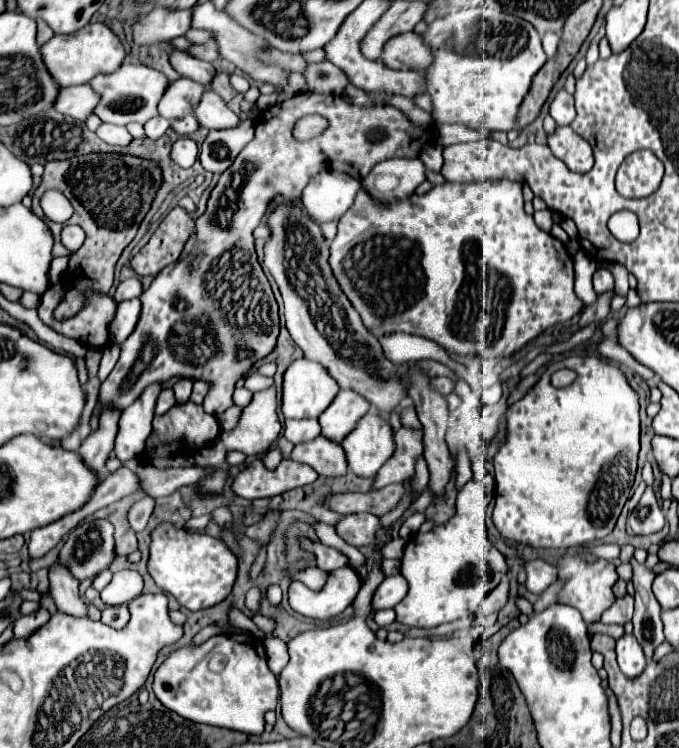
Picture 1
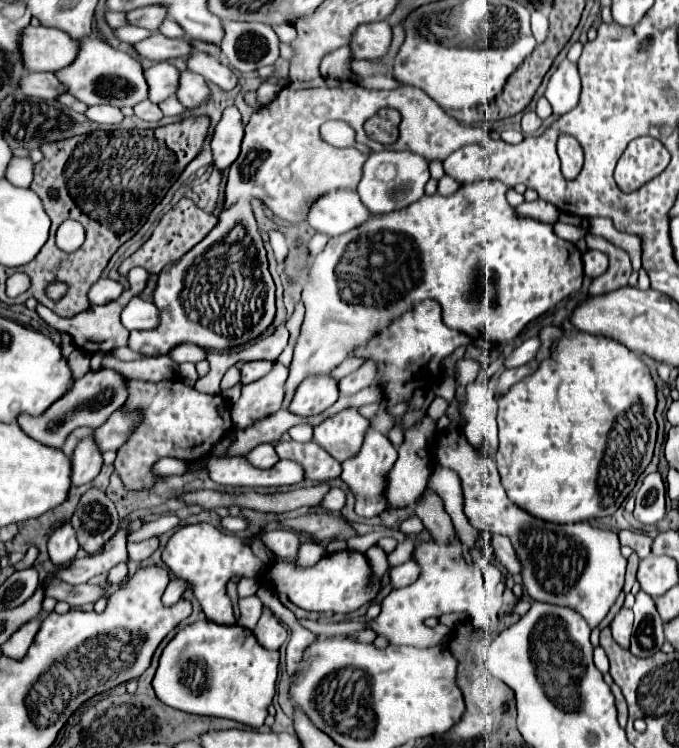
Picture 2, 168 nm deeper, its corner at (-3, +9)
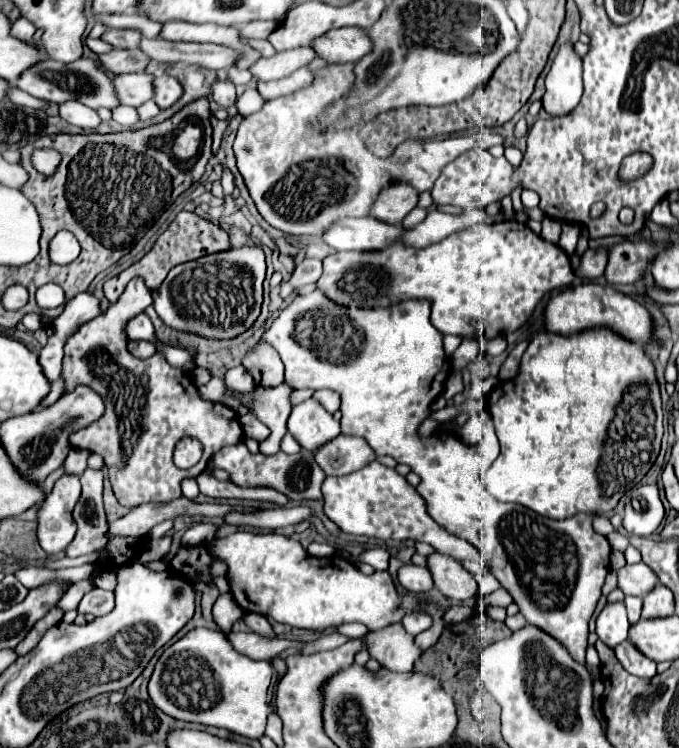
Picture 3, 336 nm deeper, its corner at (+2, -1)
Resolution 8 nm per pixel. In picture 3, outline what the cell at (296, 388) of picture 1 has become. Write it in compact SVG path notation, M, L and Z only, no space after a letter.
M309 398L297 406L293 406L289 422L289 434L305 448L317 450L325 442L333 440L341 432L341 424L333 420L333 416L315 400Z

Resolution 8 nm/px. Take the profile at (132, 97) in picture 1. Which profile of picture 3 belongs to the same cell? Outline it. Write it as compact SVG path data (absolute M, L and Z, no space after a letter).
M79 58L75 62L57 62L57 60L43 60L39 62L37 66L33 66L31 70L27 70L17 82L15 86L35 98L41 98L41 100L47 100L47 102L55 102L55 104L61 104L61 102L69 102L69 100L77 100L93 110L99 110L99 108L117 108L121 102L117 102L117 90L113 90L113 76L101 66L97 64L95 60L91 58Z

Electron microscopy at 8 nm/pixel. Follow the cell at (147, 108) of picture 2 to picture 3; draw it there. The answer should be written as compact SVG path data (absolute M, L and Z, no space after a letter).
M117 106L111 112L113 112L113 120L119 122L119 124L123 124L123 126L127 126L127 128L131 128L131 126L135 126L139 122L139 114L131 106Z

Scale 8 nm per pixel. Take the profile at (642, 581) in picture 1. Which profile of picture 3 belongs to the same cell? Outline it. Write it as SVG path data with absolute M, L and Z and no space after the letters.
M629 638L615 648L615 654L617 654L617 660L623 664L623 668L625 668L629 674L633 674L633 676L653 678L653 676L657 674L657 670L655 670L657 664L655 664L651 658L645 658L645 654L641 654L641 652L629 642Z

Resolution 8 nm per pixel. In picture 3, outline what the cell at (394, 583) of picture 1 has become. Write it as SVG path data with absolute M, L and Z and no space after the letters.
M405 564L397 572L399 584L413 594L423 594L433 588L433 578L431 572L425 566L415 566L415 564Z

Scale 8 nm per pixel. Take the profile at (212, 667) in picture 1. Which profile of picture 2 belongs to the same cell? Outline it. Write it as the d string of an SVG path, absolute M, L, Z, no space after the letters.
M210 620L182 628L164 648L156 670L156 696L170 708L190 714L230 718L260 728L276 694L279 651L262 648L242 626L222 626Z

